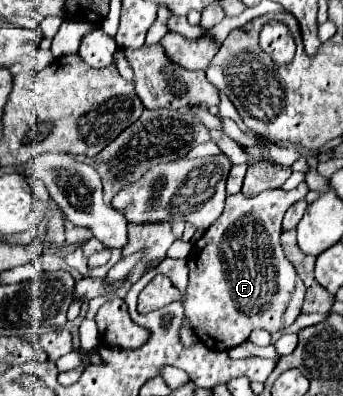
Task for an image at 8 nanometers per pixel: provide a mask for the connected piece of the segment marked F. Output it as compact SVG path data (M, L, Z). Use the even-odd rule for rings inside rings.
M301 183L291 191L273 189L257 197L227 195L221 217L193 245L187 257L189 287L183 307L195 335L209 349L227 351L237 347L247 341L253 329L277 333L301 313L305 285L285 259L279 235L285 211L307 193L307 183Z

